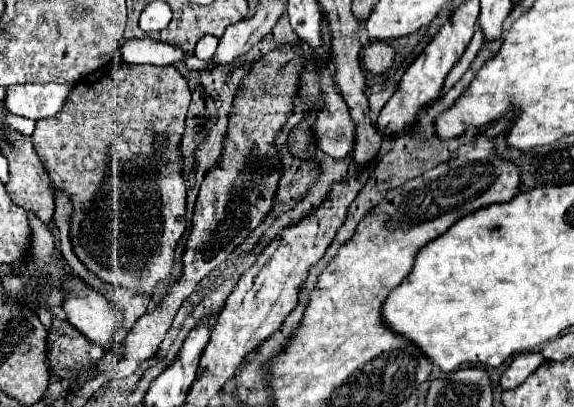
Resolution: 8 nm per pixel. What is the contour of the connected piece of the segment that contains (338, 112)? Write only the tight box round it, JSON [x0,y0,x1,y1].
[313,63,357,159]

